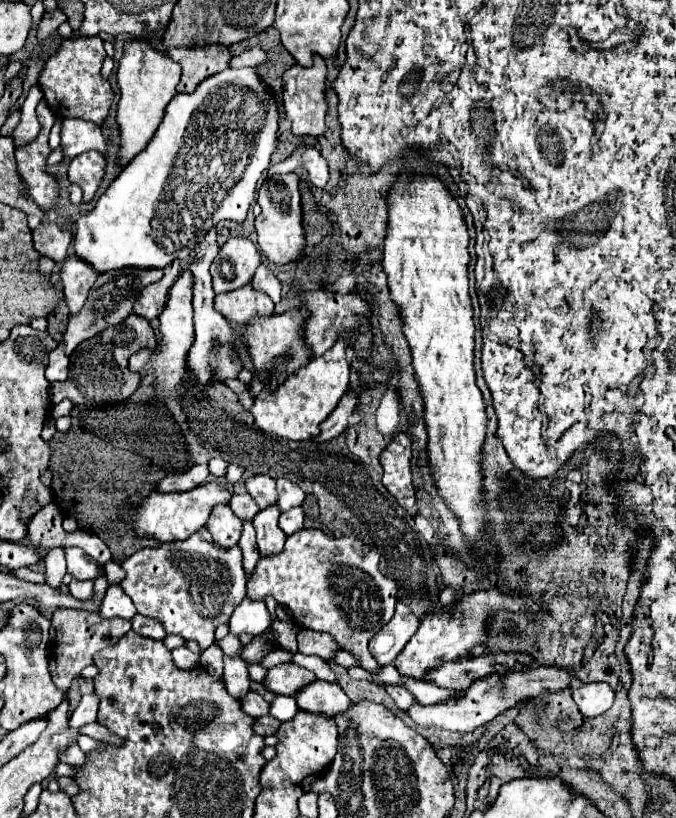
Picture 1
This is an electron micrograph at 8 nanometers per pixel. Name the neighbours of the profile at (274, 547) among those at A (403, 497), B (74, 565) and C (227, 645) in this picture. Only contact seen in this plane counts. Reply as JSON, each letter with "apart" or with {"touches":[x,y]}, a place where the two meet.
{"A":"apart","B":"apart","C":"apart"}

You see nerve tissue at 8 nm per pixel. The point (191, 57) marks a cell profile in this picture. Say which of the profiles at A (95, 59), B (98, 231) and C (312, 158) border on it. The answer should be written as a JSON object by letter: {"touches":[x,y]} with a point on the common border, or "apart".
{"A":"apart","B":{"touches":[203,80]},"C":"apart"}

